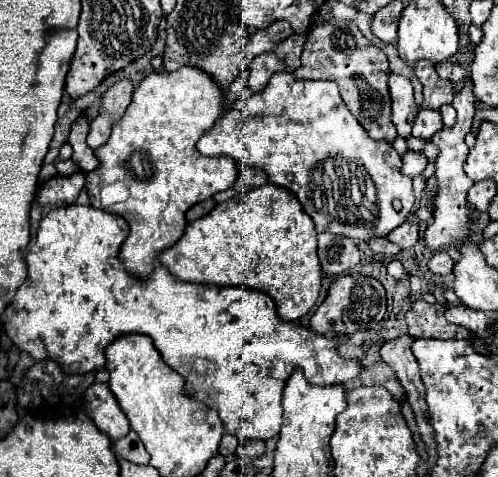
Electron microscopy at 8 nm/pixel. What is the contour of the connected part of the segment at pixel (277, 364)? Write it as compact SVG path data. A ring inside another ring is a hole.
M70 204L70 206L60 206L60 208L54 208L50 210L42 222L40 222L40 228L38 228L38 234L36 234L36 242L30 246L30 252L26 254L26 262L28 262L28 278L24 280L24 284L16 290L10 306L4 310L2 314L2 324L4 324L4 332L12 338L12 342L28 352L32 358L36 360L56 360L62 364L62 370L66 374L86 374L86 372L92 372L92 370L102 370L104 364L106 364L106 358L104 358L104 348L118 336L122 334L146 334L154 340L154 346L158 348L158 352L162 354L162 358L166 360L166 364L170 364L176 372L180 372L184 378L186 378L186 388L188 388L188 394L194 396L196 400L202 400L206 402L210 408L218 410L222 422L228 426L228 414L236 414L240 418L240 426L236 430L236 436L240 440L246 440L246 438L260 438L260 440L268 440L268 438L274 438L282 426L282 388L286 384L286 380L290 378L292 370L298 366L302 368L302 372L306 374L306 380L310 380L312 384L318 384L318 386L330 386L330 384L346 384L350 380L354 380L358 374L360 374L360 364L356 360L344 360L338 356L336 352L336 340L334 338L328 338L328 336L322 336L322 334L316 334L308 328L304 328L300 322L286 322L282 318L278 318L276 314L276 308L274 308L274 302L272 298L266 294L266 292L260 292L260 290L250 290L250 288L218 288L218 286L198 286L198 284L186 284L186 282L178 282L166 268L164 268L164 274L158 272L154 276L154 284L148 284L148 282L142 282L138 278L134 278L132 274L128 274L122 266L122 262L118 260L118 250L122 246L122 242L126 240L126 234L128 234L128 222L118 216L118 214L110 214L110 212L104 212L104 210L98 210L98 208L92 208L92 206L80 206L80 204Z

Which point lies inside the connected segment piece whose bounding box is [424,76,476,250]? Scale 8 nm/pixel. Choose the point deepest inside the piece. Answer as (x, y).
(453, 221)

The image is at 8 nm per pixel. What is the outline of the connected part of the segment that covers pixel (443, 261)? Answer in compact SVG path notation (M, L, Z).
M434 252L432 260L428 262L428 268L430 268L434 274L450 276L454 264L456 264L456 262L454 262L454 258L452 258L448 252Z

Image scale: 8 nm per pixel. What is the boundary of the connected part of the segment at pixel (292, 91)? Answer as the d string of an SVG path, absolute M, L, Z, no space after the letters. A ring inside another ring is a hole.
M290 72L272 74L262 92L252 94L238 108L218 118L198 140L196 148L204 156L224 154L246 166L264 170L272 184L292 190L298 196L302 208L316 222L318 232L332 232L366 242L372 236L386 236L406 222L414 204L412 178L400 174L400 154L388 142L372 140L366 130L362 130L354 114L342 102L338 86L328 80L296 82Z

